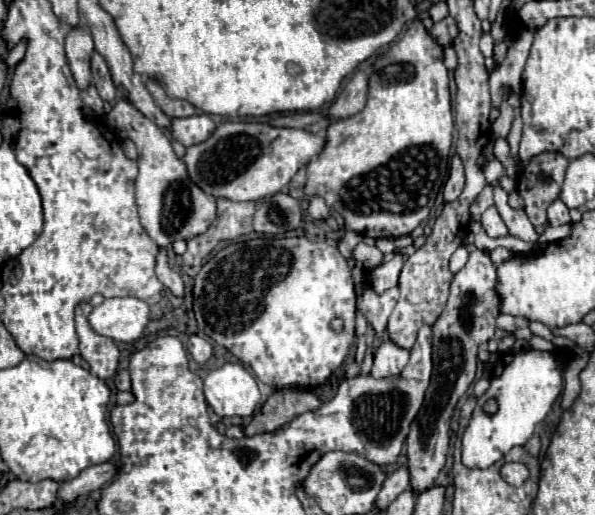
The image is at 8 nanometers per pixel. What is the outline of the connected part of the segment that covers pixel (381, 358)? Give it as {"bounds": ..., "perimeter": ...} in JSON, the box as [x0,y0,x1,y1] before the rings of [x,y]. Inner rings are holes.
{"bounds":[371,341,409,379],"perimeter":[[[385,341],[373,357],[373,371],[371,375],[375,379],[383,377],[397,377],[409,361],[409,351],[397,347],[393,341]]]}

